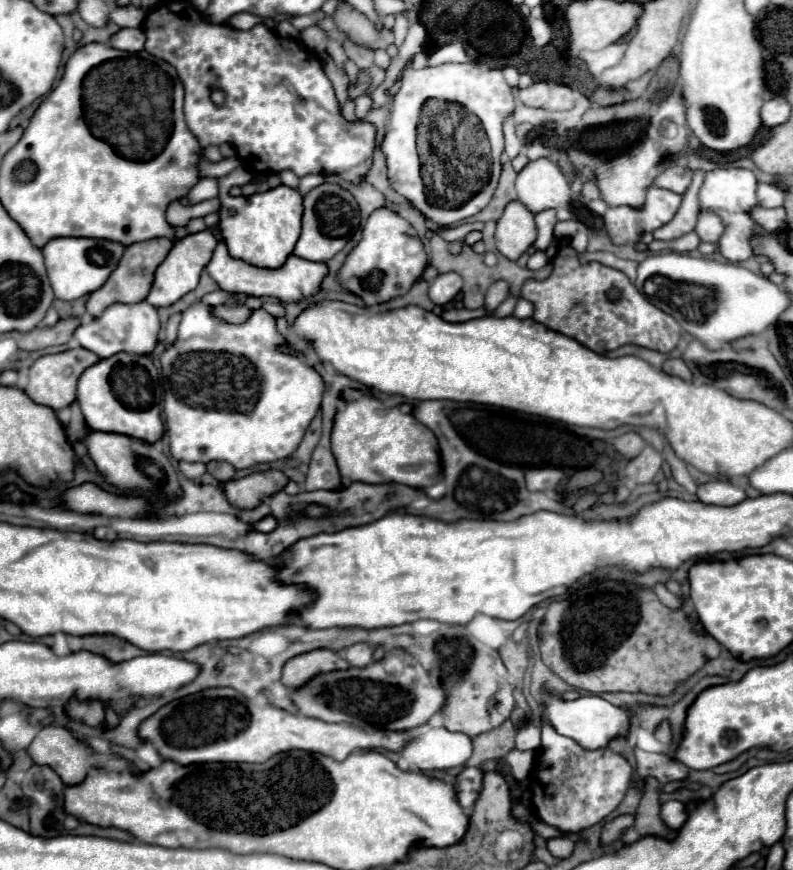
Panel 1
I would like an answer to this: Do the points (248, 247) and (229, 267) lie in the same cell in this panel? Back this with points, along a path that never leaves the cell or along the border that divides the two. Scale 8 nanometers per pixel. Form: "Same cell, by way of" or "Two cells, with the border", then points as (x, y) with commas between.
Two cells, with the border (222, 241), (225, 241), (229, 254), (233, 258), (240, 258), (259, 268), (281, 268), (287, 261), (287, 258), (293, 253)

